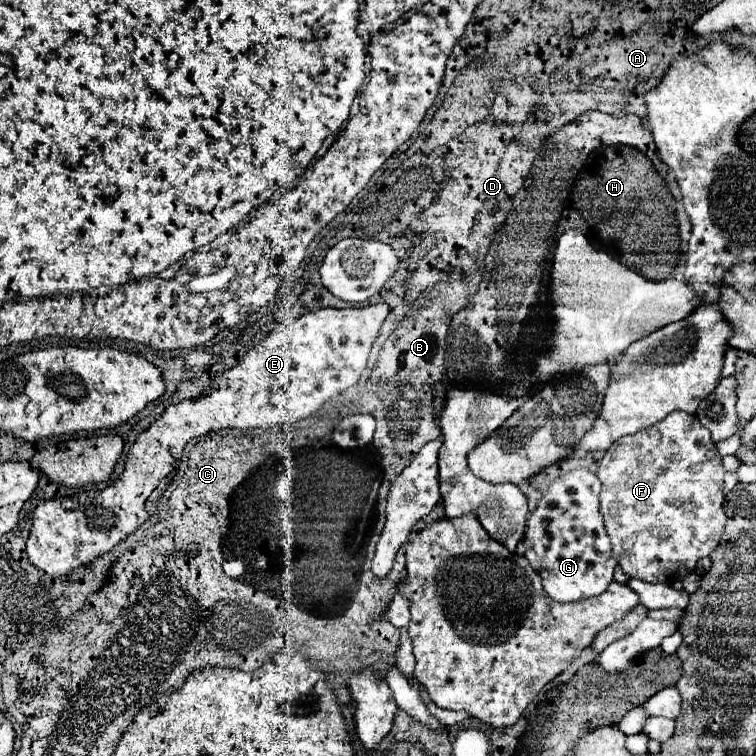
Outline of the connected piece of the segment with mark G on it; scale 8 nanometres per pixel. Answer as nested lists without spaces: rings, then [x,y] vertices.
[[[585,468],[565,472],[557,476],[543,492],[535,512],[527,520],[527,530],[523,538],[525,558],[529,560],[531,568],[535,568],[535,572],[541,576],[545,592],[557,602],[573,602],[589,596],[599,596],[613,582],[613,570],[617,566],[617,560],[611,556],[611,542],[605,532],[603,516],[599,512],[599,490],[601,482],[595,472]]]

